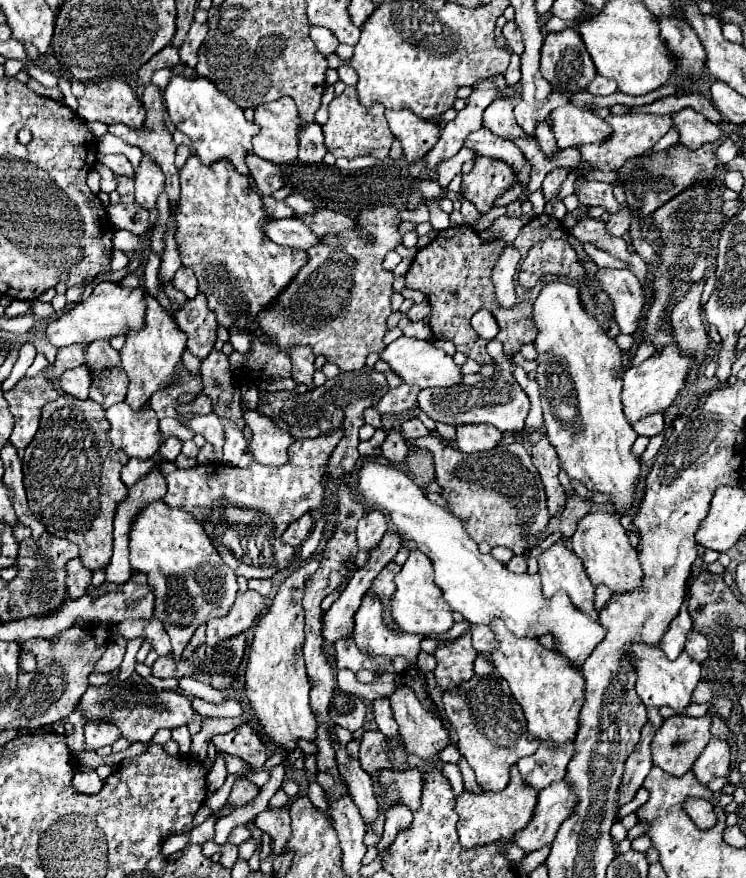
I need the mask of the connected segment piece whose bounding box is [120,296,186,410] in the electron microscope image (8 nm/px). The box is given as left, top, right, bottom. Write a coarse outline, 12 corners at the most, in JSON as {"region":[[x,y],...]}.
{"region":[[146,296],[144,328],[120,352],[124,402],[146,406],[186,350],[174,318]]}

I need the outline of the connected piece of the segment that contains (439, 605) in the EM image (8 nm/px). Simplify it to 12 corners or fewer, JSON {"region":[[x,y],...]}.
{"region":[[410,550],[392,616],[408,634],[444,634],[452,608],[432,562]]}

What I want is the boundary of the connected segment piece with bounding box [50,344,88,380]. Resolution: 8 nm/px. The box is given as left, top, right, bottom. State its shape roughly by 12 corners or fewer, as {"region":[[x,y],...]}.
{"region":[[88,344],[60,348],[52,364],[50,380],[64,370],[84,364]]}

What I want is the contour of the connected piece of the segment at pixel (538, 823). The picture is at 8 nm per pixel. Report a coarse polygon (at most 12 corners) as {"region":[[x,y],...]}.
{"region":[[566,780],[540,790],[534,818],[514,842],[528,854],[552,844],[572,814]]}

